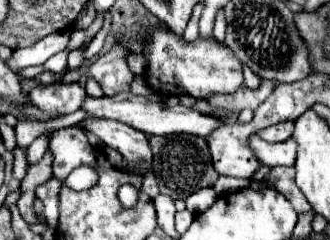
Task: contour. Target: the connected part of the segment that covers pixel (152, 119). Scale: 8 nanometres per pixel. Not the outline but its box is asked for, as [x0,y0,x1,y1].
[82,93,220,137]

